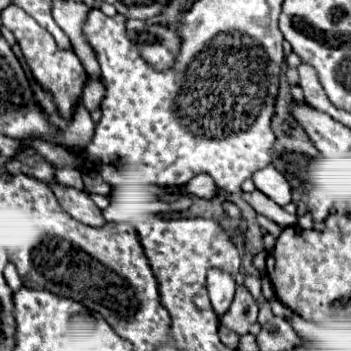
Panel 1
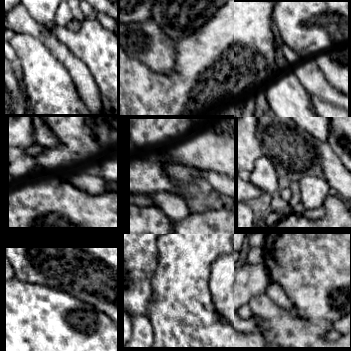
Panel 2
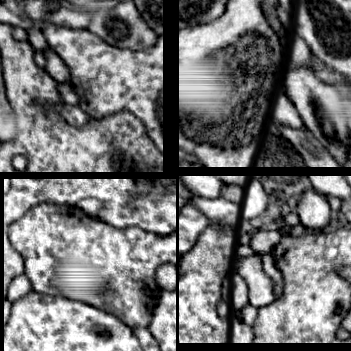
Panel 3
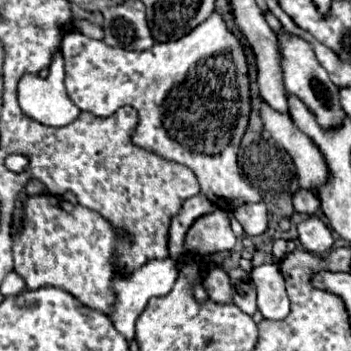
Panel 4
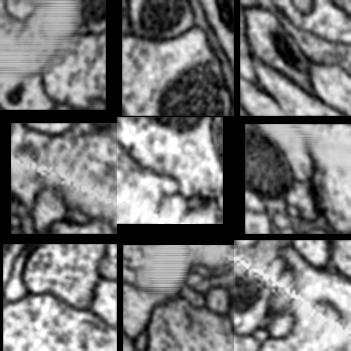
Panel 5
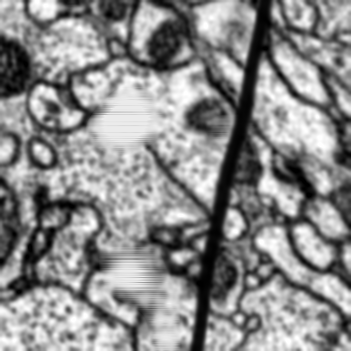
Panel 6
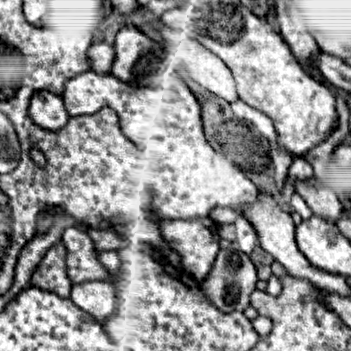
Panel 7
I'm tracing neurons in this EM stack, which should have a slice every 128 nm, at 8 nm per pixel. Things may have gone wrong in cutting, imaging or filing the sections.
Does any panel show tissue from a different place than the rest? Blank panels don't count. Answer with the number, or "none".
none

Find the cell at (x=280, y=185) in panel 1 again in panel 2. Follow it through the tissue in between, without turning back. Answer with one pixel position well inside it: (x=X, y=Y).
(x=265, y=177)

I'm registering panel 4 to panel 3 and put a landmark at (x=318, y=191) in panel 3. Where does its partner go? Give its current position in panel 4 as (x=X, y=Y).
(x=318, y=203)

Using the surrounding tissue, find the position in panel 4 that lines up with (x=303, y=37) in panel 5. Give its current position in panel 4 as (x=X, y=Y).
(x=322, y=47)

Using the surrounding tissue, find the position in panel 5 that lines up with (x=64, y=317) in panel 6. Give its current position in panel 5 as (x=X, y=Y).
(x=56, y=323)

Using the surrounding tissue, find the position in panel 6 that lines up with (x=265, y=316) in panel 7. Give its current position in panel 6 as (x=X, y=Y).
(x=250, y=319)

